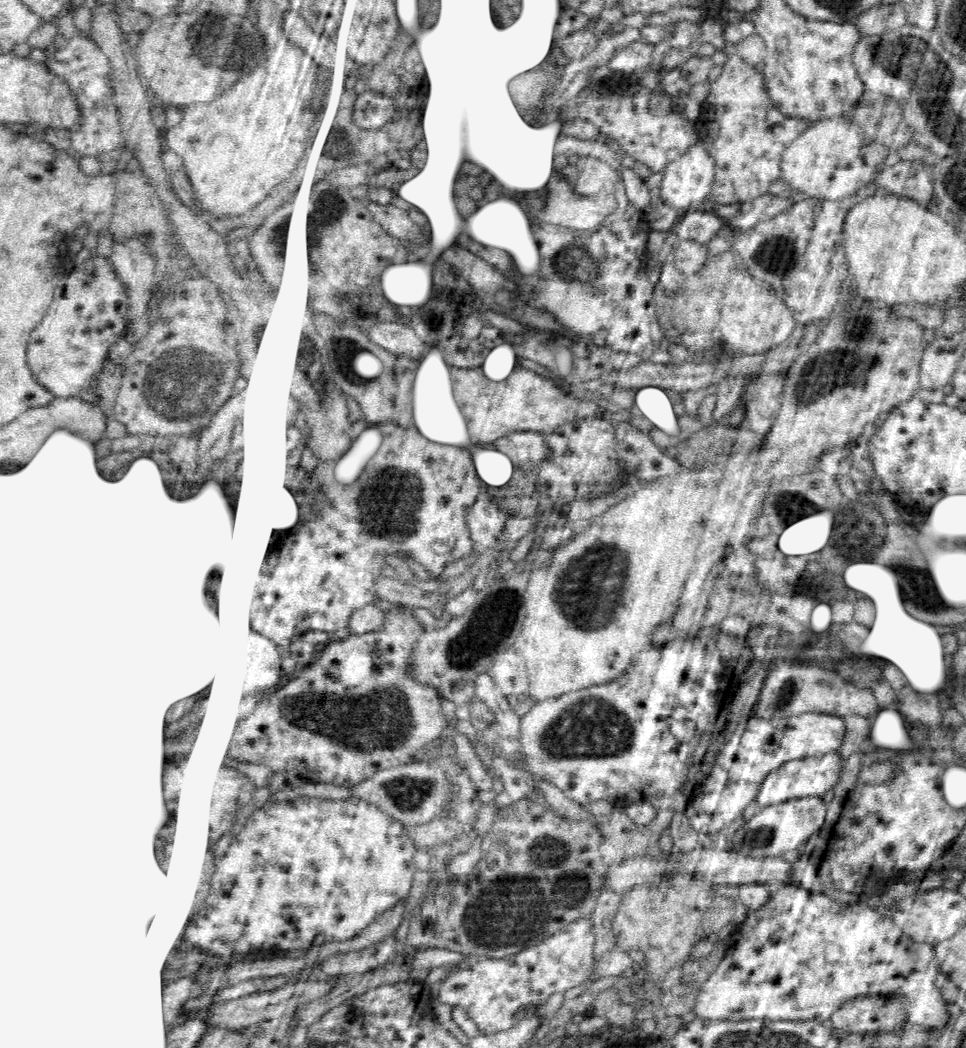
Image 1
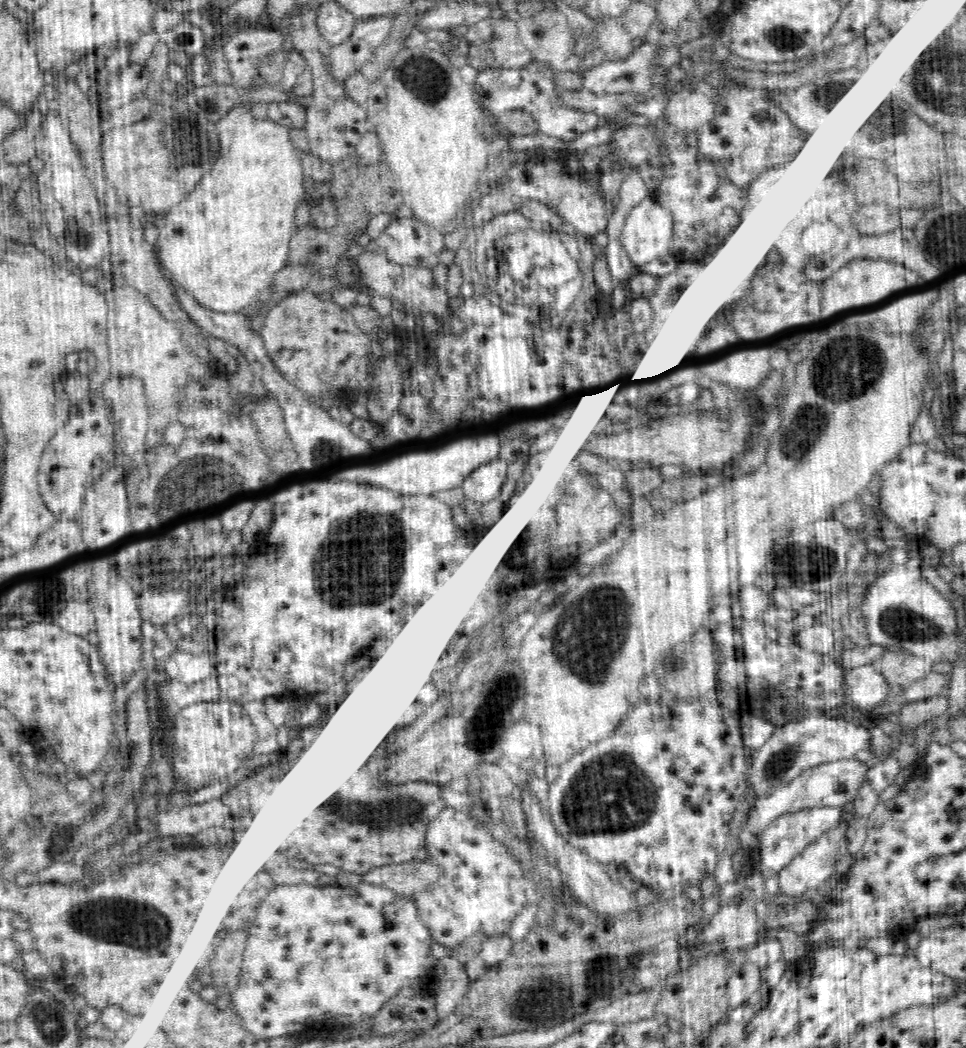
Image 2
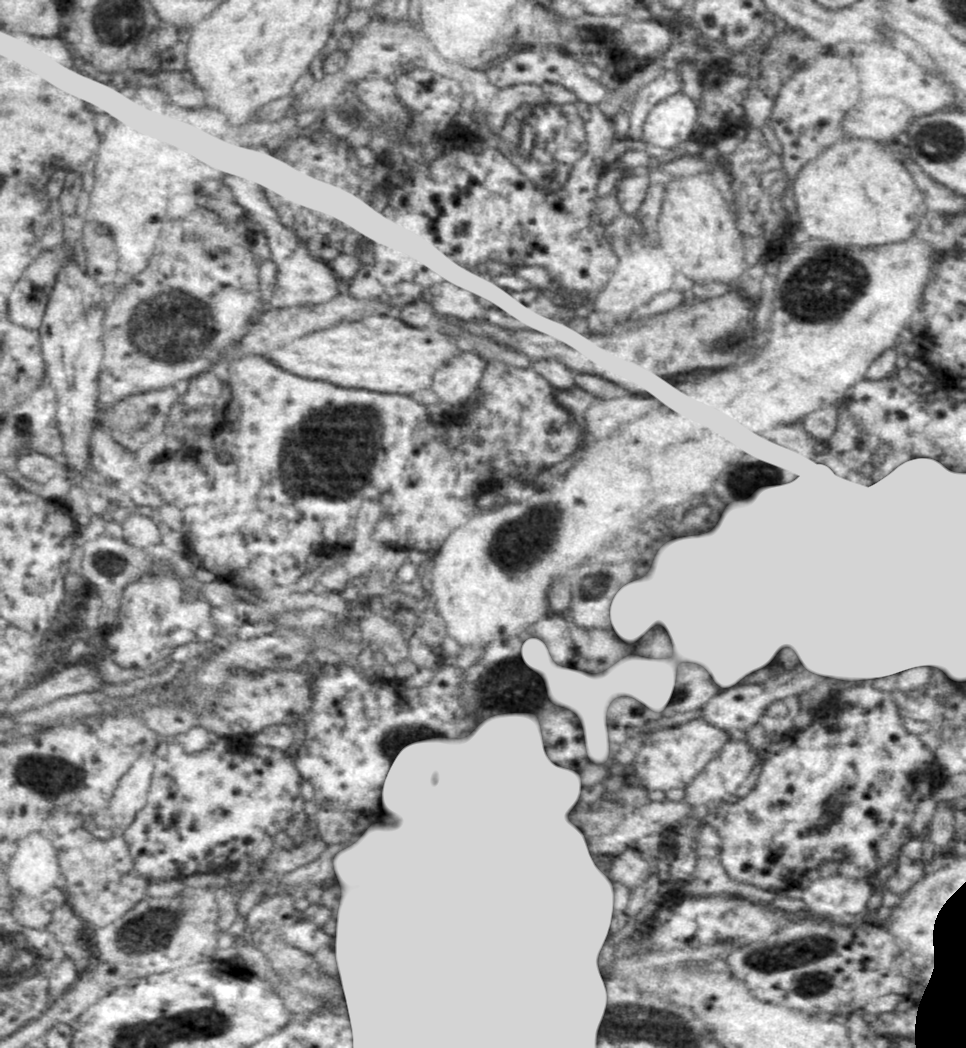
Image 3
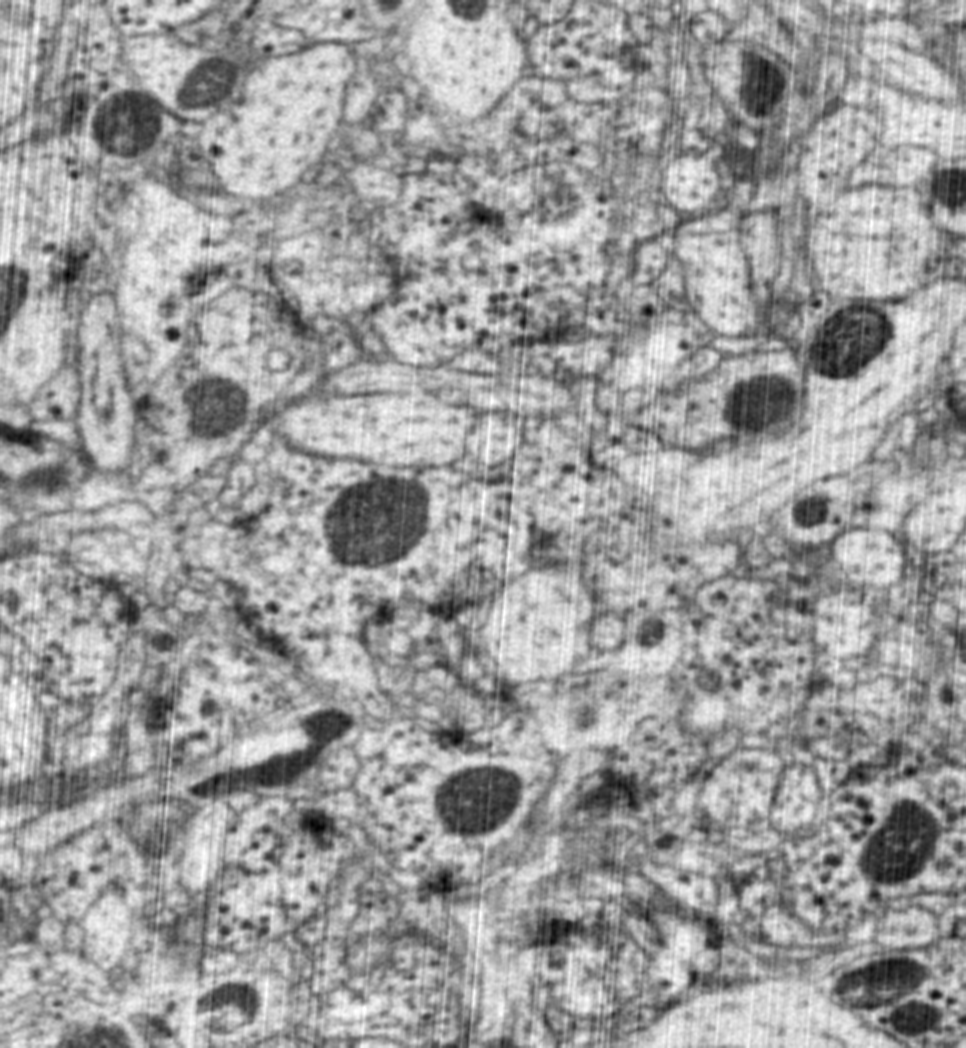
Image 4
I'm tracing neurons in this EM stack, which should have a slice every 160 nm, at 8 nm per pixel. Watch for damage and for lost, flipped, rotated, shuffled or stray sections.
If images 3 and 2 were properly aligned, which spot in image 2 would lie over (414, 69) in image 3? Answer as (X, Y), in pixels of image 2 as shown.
(394, 235)

